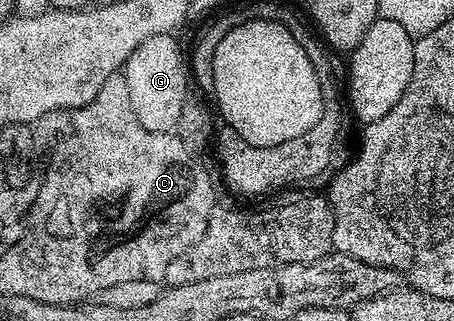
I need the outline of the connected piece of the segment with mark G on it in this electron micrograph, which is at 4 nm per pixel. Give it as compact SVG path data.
M171 34L145 38L121 69L125 82L129 82L129 102L133 106L133 114L137 114L137 122L141 122L145 130L174 130L177 118L181 118L181 106L185 106L185 98L189 94L189 60L186 55L183 57L183 48L175 38Z

